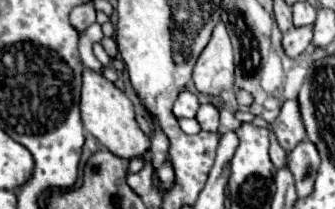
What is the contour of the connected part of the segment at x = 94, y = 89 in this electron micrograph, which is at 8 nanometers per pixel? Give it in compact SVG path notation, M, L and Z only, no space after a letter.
M84 69L82 73L82 97L80 97L80 113L84 127L114 155L132 159L136 155L142 155L150 147L150 139L138 129L134 121L134 107L132 101L108 79L104 79L102 73Z

